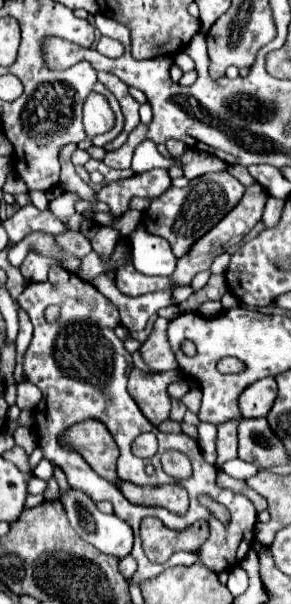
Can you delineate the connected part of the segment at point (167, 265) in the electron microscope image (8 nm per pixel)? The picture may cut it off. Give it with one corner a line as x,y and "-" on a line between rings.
141,228
131,234
133,246
133,264
141,274
155,274
155,276
169,276
175,272
177,258
171,252
167,240
159,236
147,236

